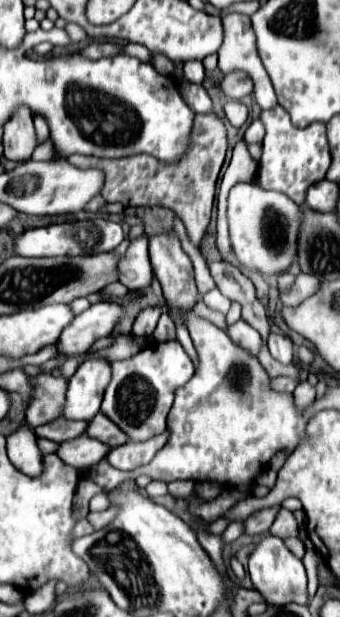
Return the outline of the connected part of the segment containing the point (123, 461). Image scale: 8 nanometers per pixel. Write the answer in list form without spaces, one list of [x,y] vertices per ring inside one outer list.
[[[166,429],[164,433],[150,439],[150,441],[144,441],[144,443],[124,443],[120,447],[114,447],[108,455],[106,455],[106,461],[110,465],[114,465],[116,469],[120,471],[134,471],[146,463],[150,463],[150,459],[164,447],[170,436],[170,431]]]

